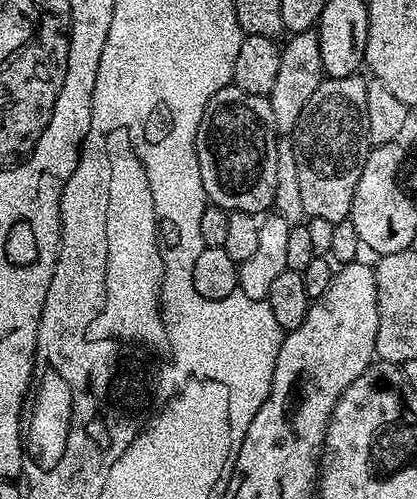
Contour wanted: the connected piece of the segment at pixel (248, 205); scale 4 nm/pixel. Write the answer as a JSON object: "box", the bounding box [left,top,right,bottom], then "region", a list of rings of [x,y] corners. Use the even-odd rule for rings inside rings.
{"box":[197,85,279,216],"region":[[[235,85],[224,86],[207,104],[203,120],[199,120],[197,133],[197,159],[199,176],[203,180],[205,197],[210,203],[227,211],[238,210],[258,216],[273,206],[276,188],[276,154],[279,135],[273,128],[273,113],[264,94],[243,92]]]}

